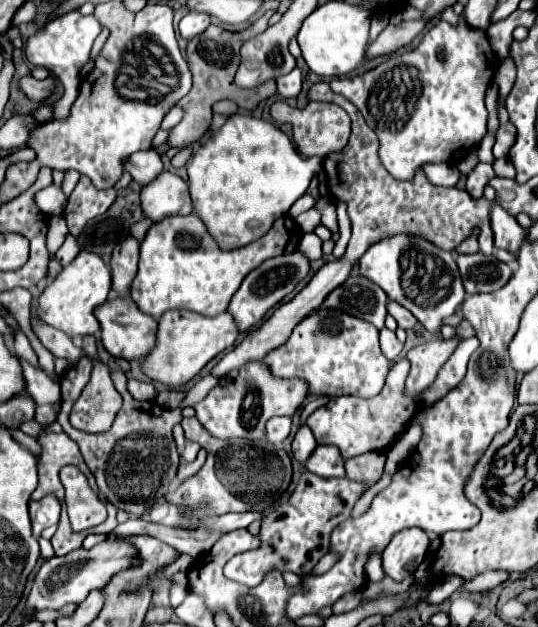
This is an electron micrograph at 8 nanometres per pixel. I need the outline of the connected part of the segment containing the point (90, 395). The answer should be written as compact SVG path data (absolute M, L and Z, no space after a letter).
M82 338L82 350L86 356L94 358L94 372L90 384L82 390L82 396L72 408L70 422L84 432L104 432L112 426L114 416L122 406L122 396L110 380L108 366L100 362L96 354L94 338Z

